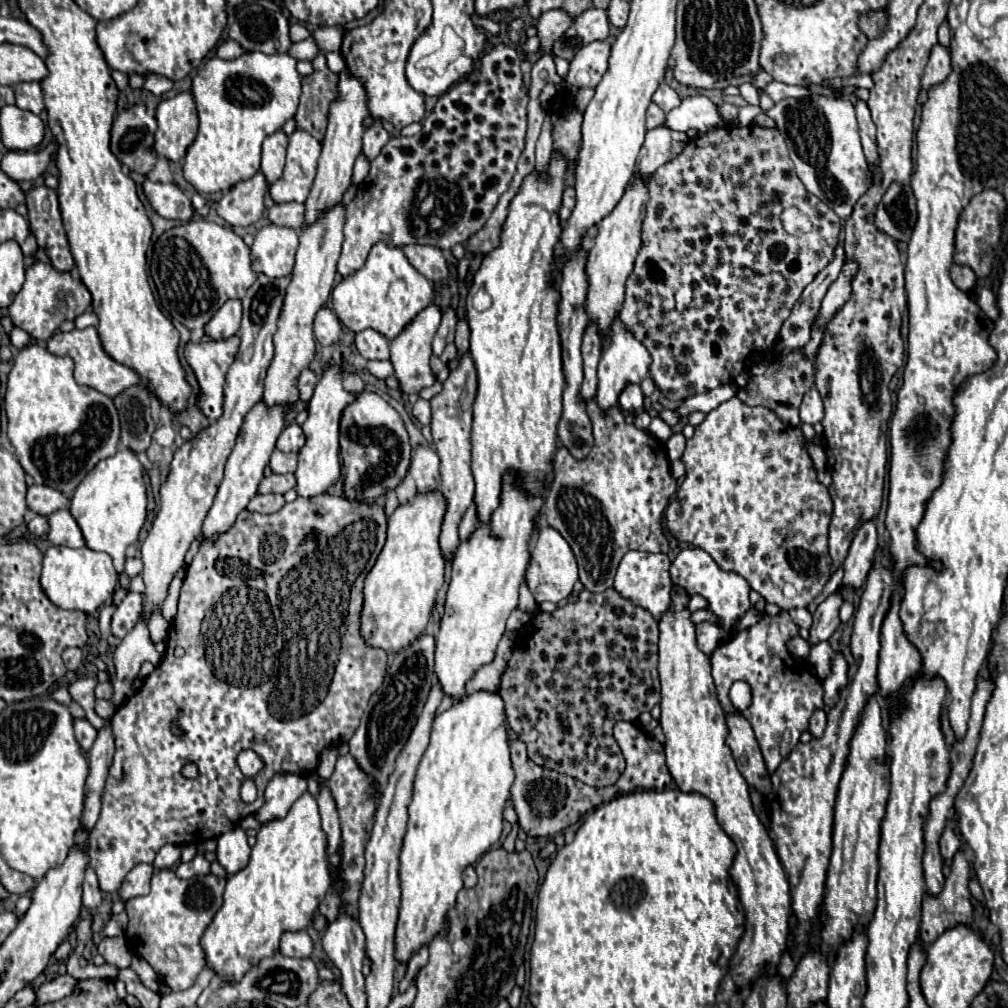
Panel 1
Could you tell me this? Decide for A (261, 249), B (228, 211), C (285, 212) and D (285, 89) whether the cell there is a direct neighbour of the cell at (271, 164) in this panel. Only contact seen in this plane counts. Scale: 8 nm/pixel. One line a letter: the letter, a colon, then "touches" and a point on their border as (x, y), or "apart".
A: apart
B: touches (264, 177)
C: apart
D: touches (262, 144)

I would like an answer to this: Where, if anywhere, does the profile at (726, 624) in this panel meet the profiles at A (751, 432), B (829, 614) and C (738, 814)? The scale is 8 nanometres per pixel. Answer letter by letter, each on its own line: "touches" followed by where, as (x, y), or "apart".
A: touches (719, 566)
B: apart
C: touches (696, 643)

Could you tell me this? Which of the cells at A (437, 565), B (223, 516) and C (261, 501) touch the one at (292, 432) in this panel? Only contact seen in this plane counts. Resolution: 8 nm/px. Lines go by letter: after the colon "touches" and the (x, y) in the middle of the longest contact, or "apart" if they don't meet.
A: apart
B: touches (279, 435)
C: apart

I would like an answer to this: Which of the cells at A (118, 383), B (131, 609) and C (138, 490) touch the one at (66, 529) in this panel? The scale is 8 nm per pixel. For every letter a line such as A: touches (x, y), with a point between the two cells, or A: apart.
A: apart
B: apart
C: touches (78, 525)

